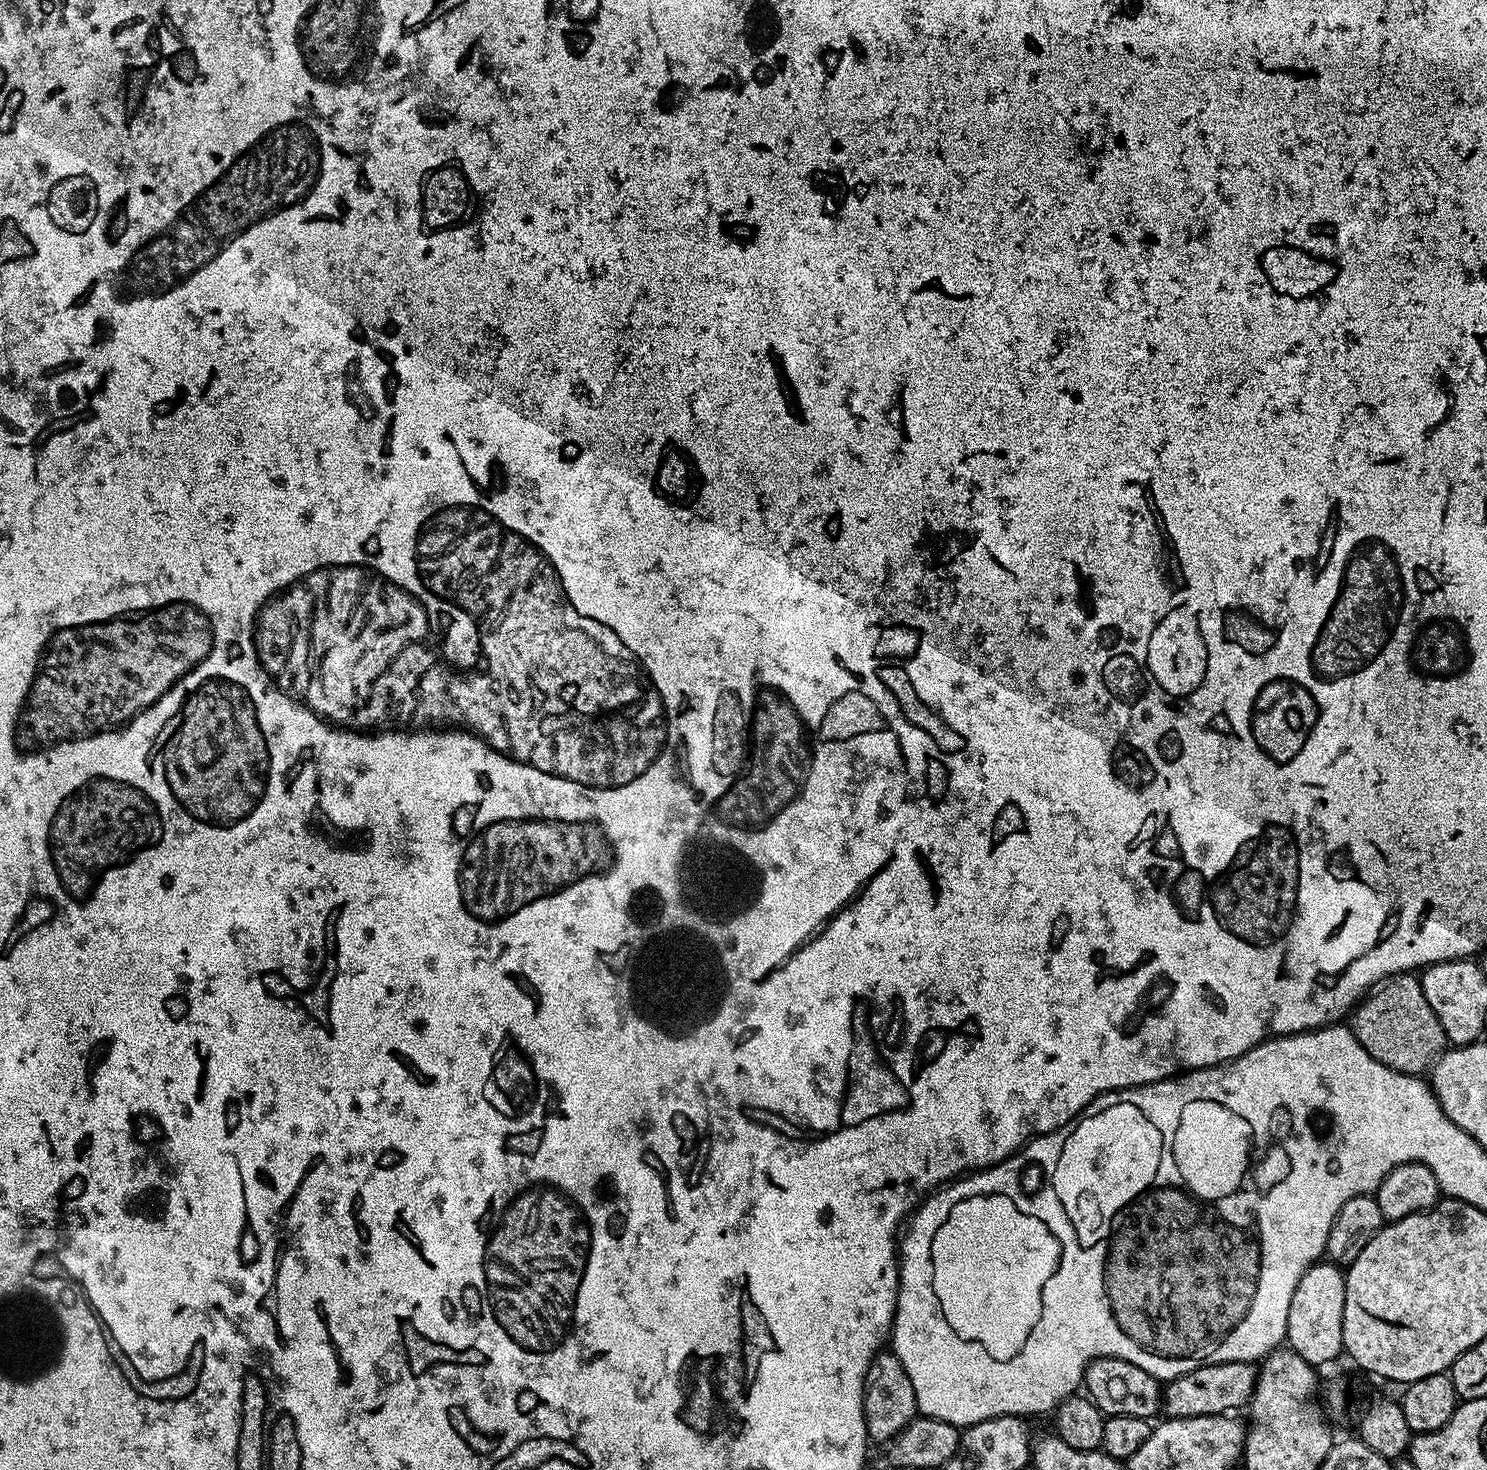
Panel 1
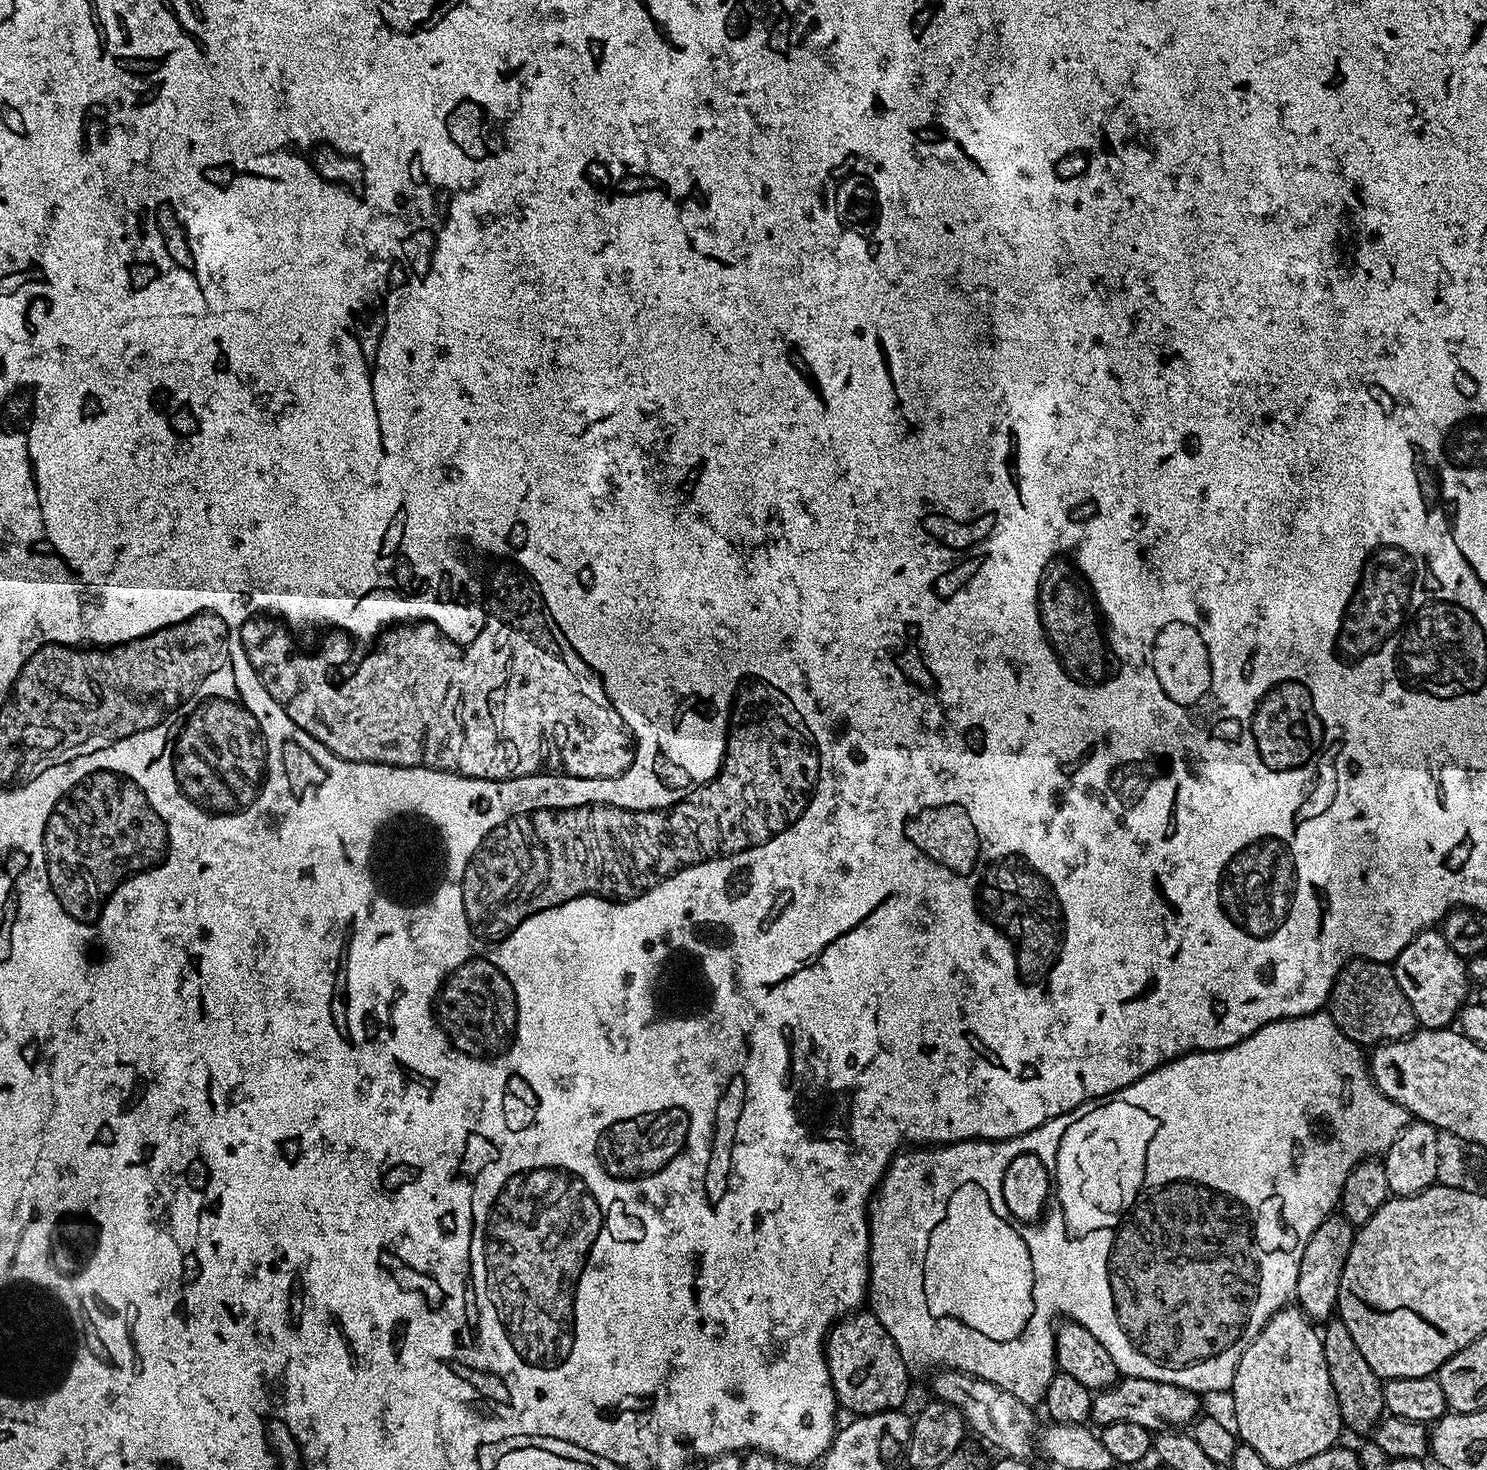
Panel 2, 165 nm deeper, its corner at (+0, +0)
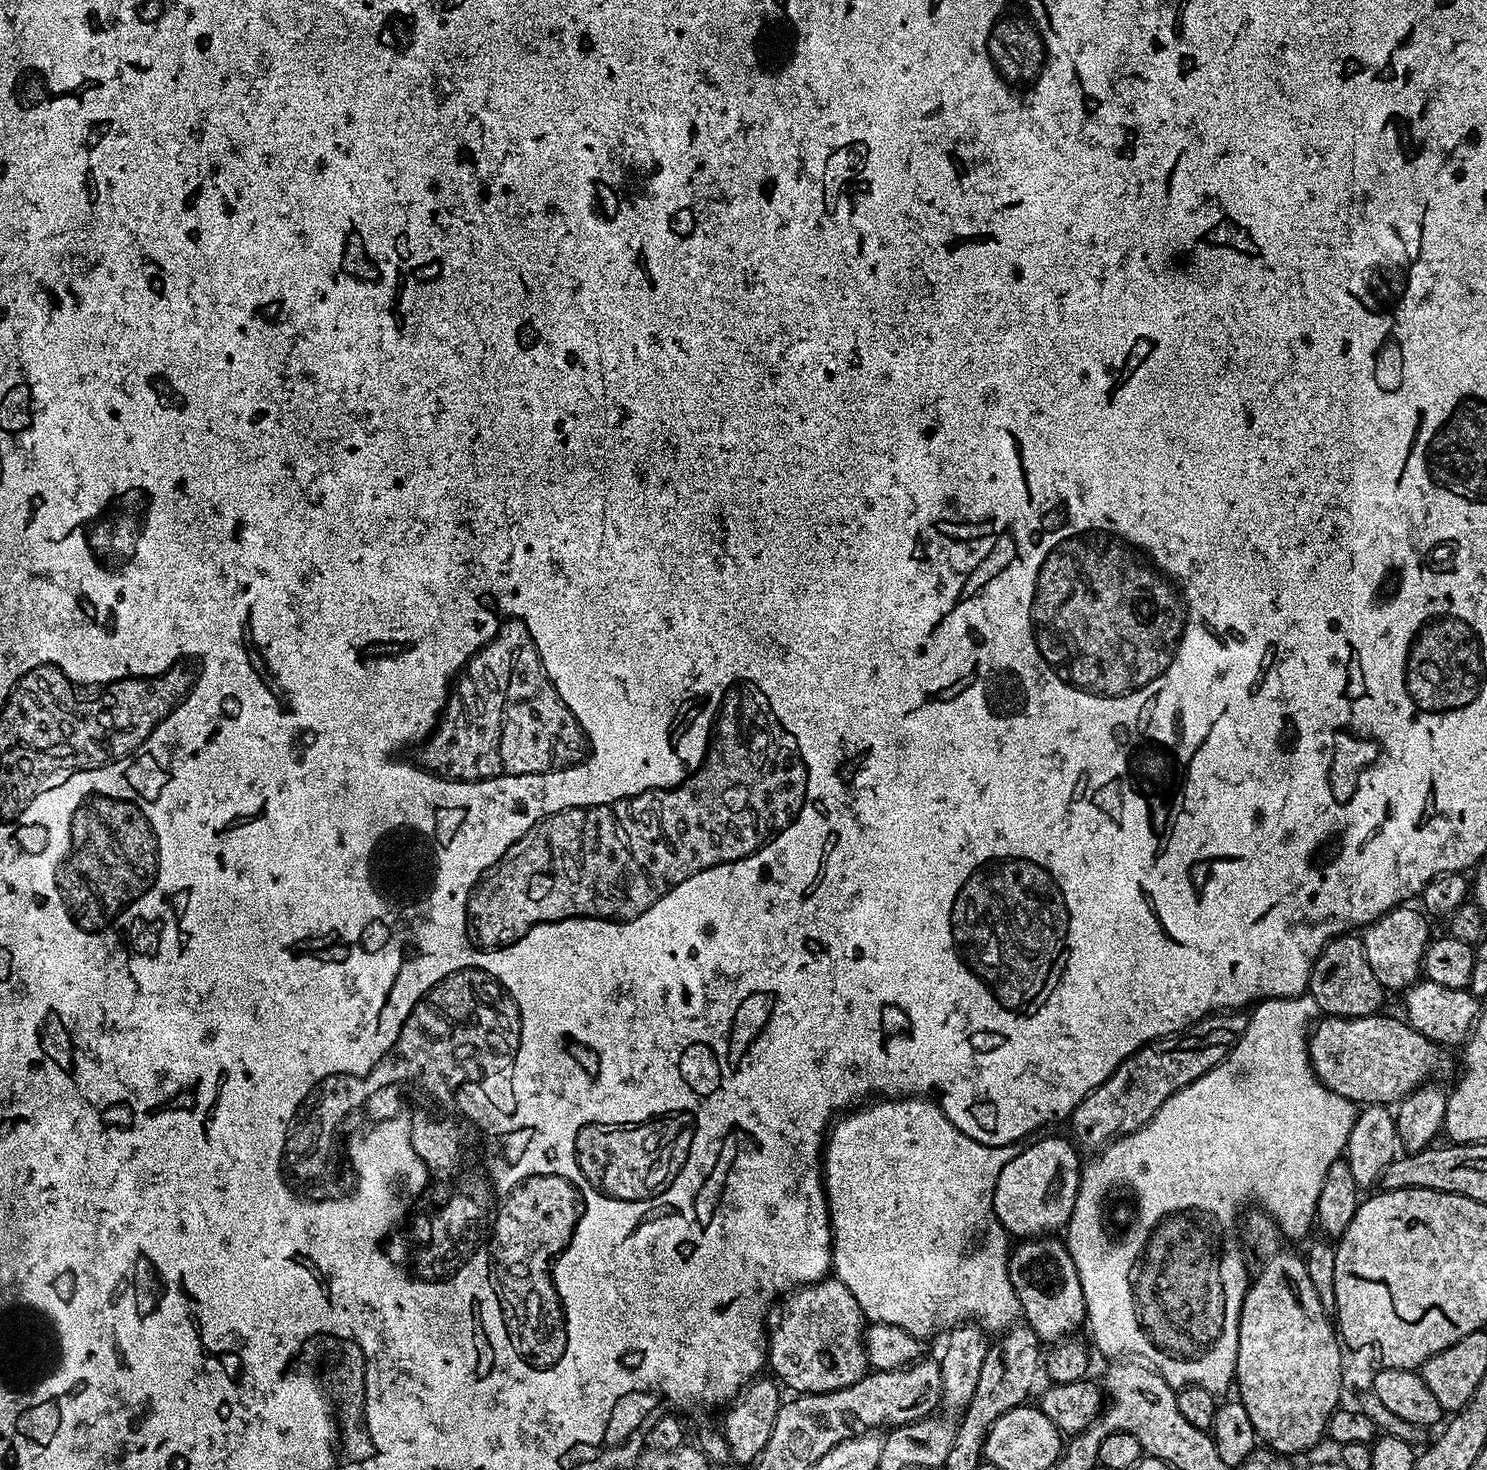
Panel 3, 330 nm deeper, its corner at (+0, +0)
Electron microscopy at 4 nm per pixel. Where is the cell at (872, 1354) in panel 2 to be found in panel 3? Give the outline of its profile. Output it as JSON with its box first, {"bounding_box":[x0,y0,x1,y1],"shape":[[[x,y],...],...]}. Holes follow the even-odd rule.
{"bounding_box":[767,1278,870,1394],"shape":[[[835,1278],[817,1280],[814,1284],[805,1284],[795,1289],[788,1298],[784,1305],[779,1305],[780,1317],[777,1318],[776,1325],[771,1325],[768,1344],[767,1363],[770,1368],[772,1364],[781,1385],[789,1384],[793,1388],[791,1391],[796,1394],[833,1392],[868,1375],[870,1365],[868,1352],[864,1349],[866,1317],[854,1294],[846,1290],[843,1282]]]}

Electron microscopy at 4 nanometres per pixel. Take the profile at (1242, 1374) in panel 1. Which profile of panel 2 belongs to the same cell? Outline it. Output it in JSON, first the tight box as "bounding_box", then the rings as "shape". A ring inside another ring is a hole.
{"bounding_box":[1091,1376,1201,1434],"shape":[[[1124,1376],[1109,1388],[1099,1389],[1092,1397],[1091,1423],[1096,1426],[1114,1422],[1134,1422],[1153,1434],[1165,1430],[1184,1430],[1201,1415],[1201,1397],[1182,1386],[1158,1382],[1150,1378]]]}

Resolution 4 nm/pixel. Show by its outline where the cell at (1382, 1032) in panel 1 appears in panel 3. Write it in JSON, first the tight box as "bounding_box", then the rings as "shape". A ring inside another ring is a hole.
{"bounding_box":[1308,934,1386,1017],"shape":[[[1356,934],[1335,936],[1318,954],[1308,979],[1308,992],[1318,1002],[1325,1017],[1374,1016],[1381,1011],[1386,989],[1379,984],[1364,953],[1361,937]]]}

